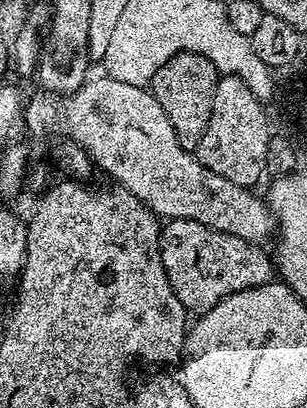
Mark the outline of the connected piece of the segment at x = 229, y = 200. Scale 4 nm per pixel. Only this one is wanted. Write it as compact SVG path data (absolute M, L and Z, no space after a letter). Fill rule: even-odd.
M108 75L90 76L85 84L73 93L62 96L60 100L54 94L37 91L37 94L25 105L25 125L41 137L44 133L53 133L58 129L62 138L74 141L89 156L98 170L102 169L109 177L118 181L120 188L126 193L135 195L158 218L172 219L182 217L195 223L203 223L220 233L236 235L244 241L264 242L264 238L275 229L275 219L268 204L253 194L246 186L231 183L231 179L223 179L223 175L215 175L215 171L207 171L203 163L199 163L190 150L184 149L175 139L175 131L159 103L148 88L119 83L119 79Z

